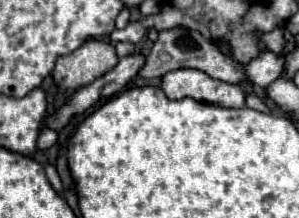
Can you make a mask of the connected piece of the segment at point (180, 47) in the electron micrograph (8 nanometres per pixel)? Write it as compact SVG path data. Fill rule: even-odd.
M173 27L173 29L159 31L159 37L153 43L151 53L147 55L147 63L139 71L139 75L151 79L151 77L161 77L167 71L183 69L183 67L199 69L199 71L207 73L209 77L221 79L221 81L227 81L227 83L237 83L237 81L241 81L245 77L241 73L241 69L229 57L225 57L223 53L219 53L219 49L209 39L205 39L199 31L193 31L193 29L187 29L187 27Z

